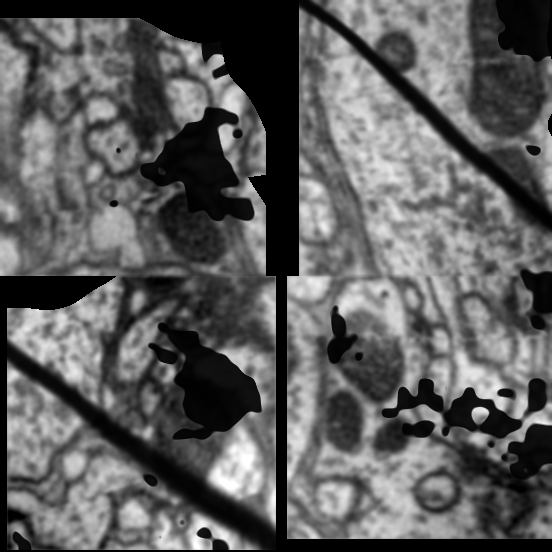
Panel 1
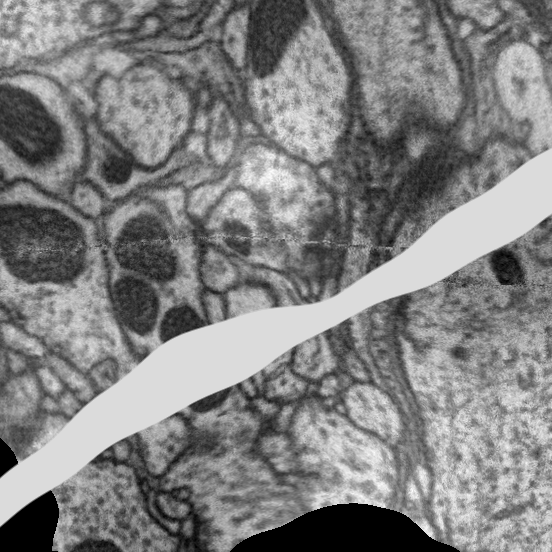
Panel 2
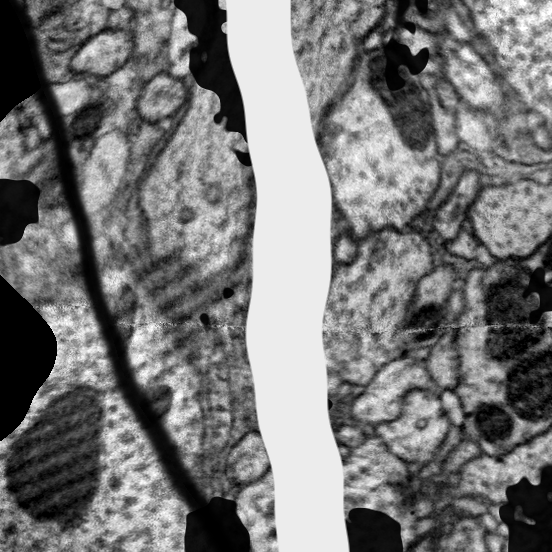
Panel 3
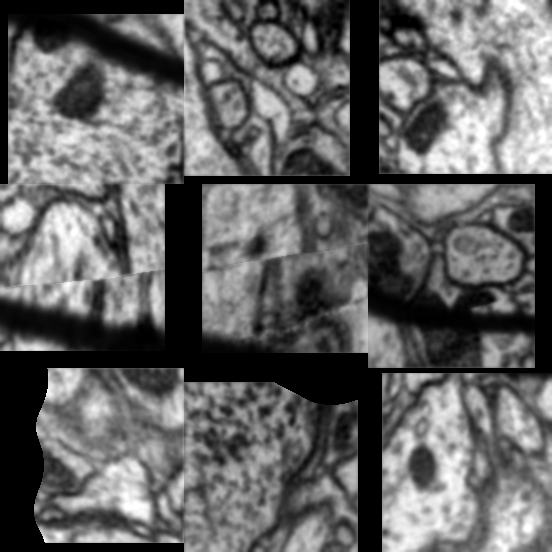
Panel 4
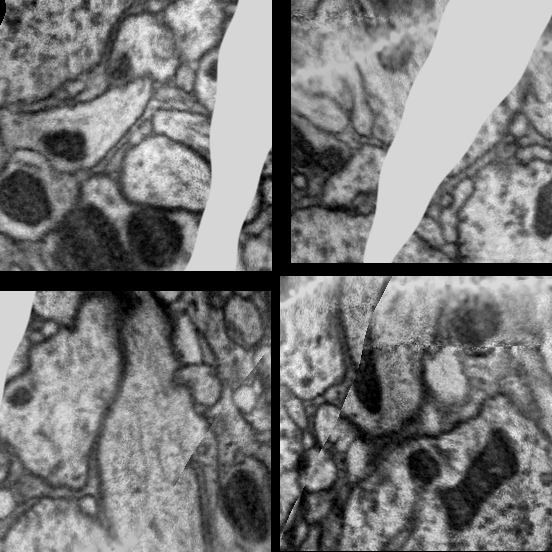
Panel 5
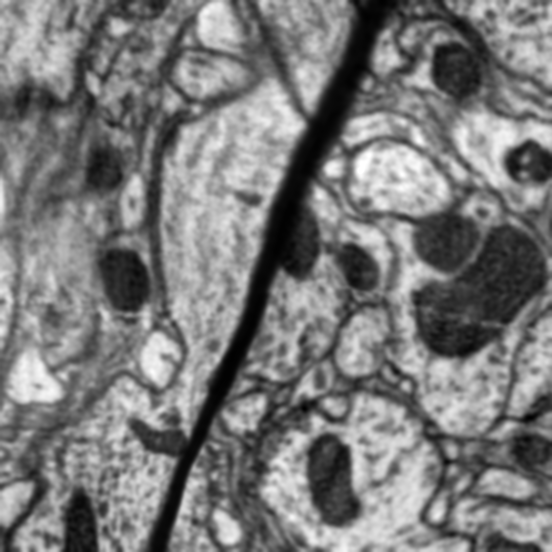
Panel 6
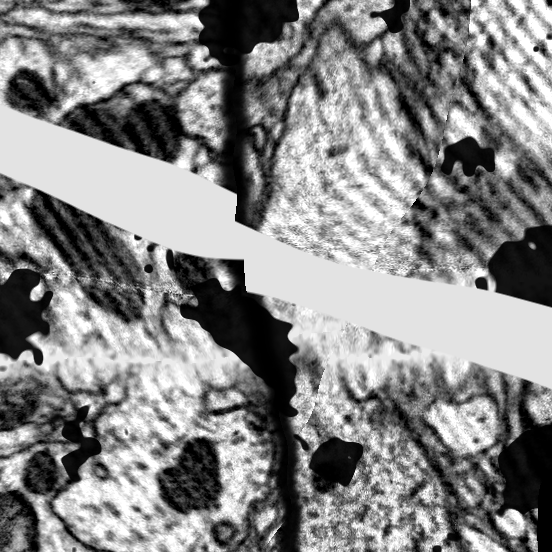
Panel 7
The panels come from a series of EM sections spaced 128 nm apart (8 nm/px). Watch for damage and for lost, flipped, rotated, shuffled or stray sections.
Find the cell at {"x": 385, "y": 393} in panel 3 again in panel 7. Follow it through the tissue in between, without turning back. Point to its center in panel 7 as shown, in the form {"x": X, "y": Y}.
{"x": 187, "y": 334}

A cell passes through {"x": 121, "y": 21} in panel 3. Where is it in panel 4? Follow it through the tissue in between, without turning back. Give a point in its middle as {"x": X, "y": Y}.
{"x": 267, "y": 11}

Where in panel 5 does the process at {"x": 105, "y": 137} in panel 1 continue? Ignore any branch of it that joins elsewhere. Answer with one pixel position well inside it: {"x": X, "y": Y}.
{"x": 205, "y": 386}

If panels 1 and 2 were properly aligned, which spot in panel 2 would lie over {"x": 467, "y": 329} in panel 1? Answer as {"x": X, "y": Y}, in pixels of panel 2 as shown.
{"x": 249, "y": 227}

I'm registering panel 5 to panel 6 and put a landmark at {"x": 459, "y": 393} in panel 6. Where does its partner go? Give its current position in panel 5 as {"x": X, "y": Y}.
{"x": 391, "y": 97}

